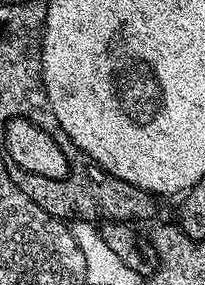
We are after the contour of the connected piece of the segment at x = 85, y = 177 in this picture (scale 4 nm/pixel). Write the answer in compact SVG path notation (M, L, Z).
M40 94L40 110L44 110L44 118L40 118L40 122L44 122L44 129L47 126L52 126L49 136L60 145L65 157L71 163L70 173L66 178L52 178L52 190L48 190L48 178L46 177L36 175L21 177L19 186L25 196L29 197L50 216L67 220L69 223L131 223L132 218L152 218L155 216L157 199L149 190L138 188L134 184L126 184L126 180L118 180L118 176L106 172L95 162L85 159L84 155L80 153L80 149L70 140L70 136L66 136L66 132L62 132L58 120L50 108L50 100L46 94Z

